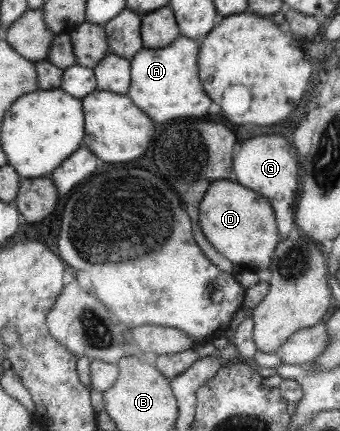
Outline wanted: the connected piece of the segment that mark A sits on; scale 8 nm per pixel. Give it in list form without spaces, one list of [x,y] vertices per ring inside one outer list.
[[[179,37],[161,49],[143,48],[137,51],[130,64],[130,83],[127,96],[137,108],[145,108],[153,122],[161,124],[179,116],[205,116],[211,100],[201,90],[197,80],[197,44],[188,37]]]

